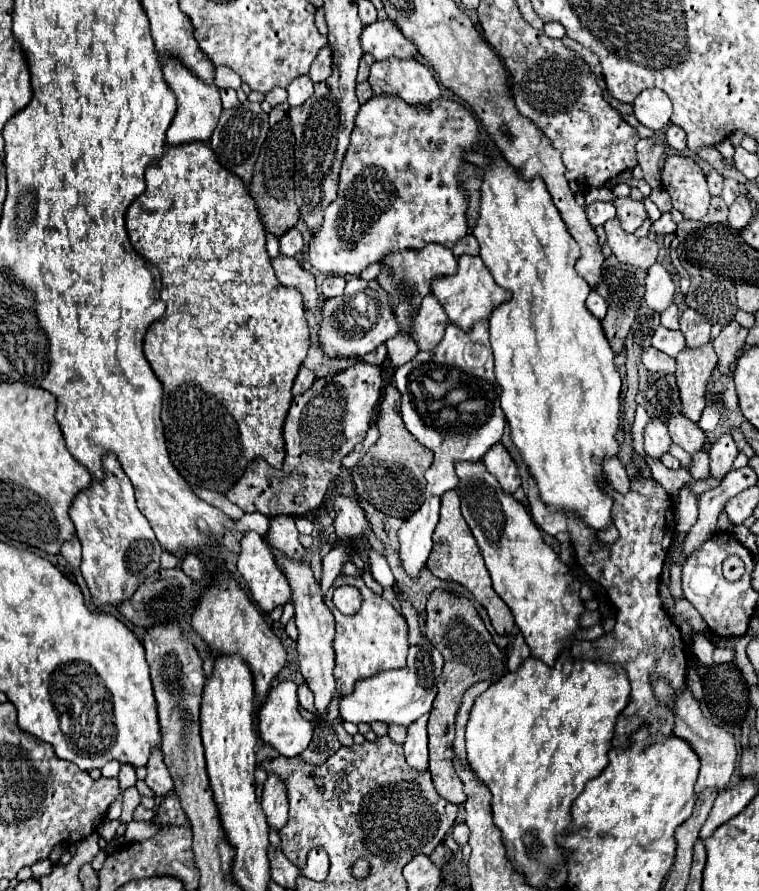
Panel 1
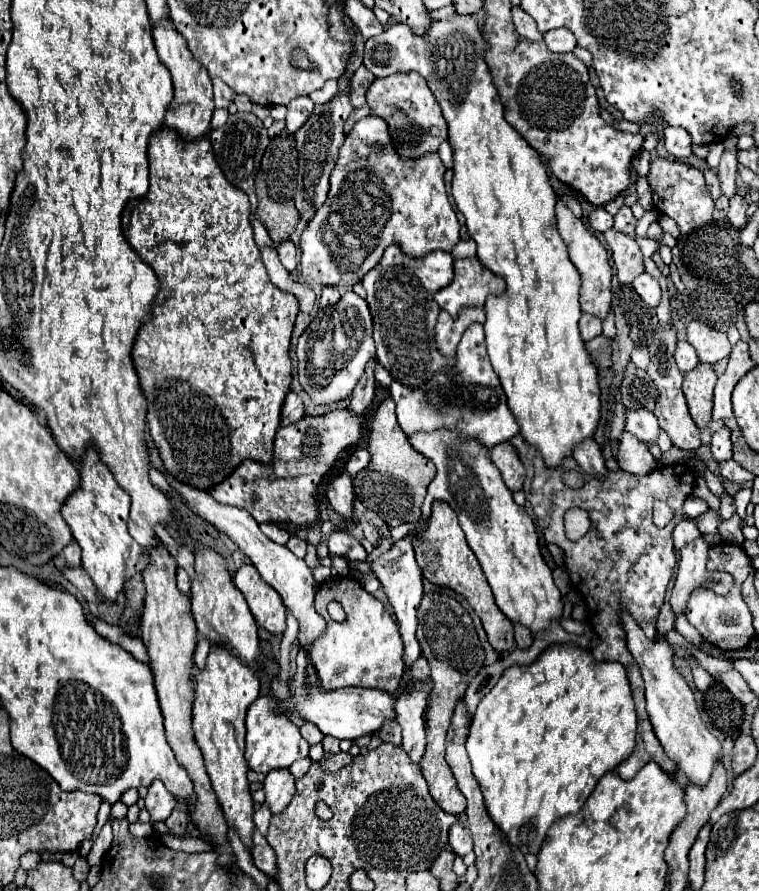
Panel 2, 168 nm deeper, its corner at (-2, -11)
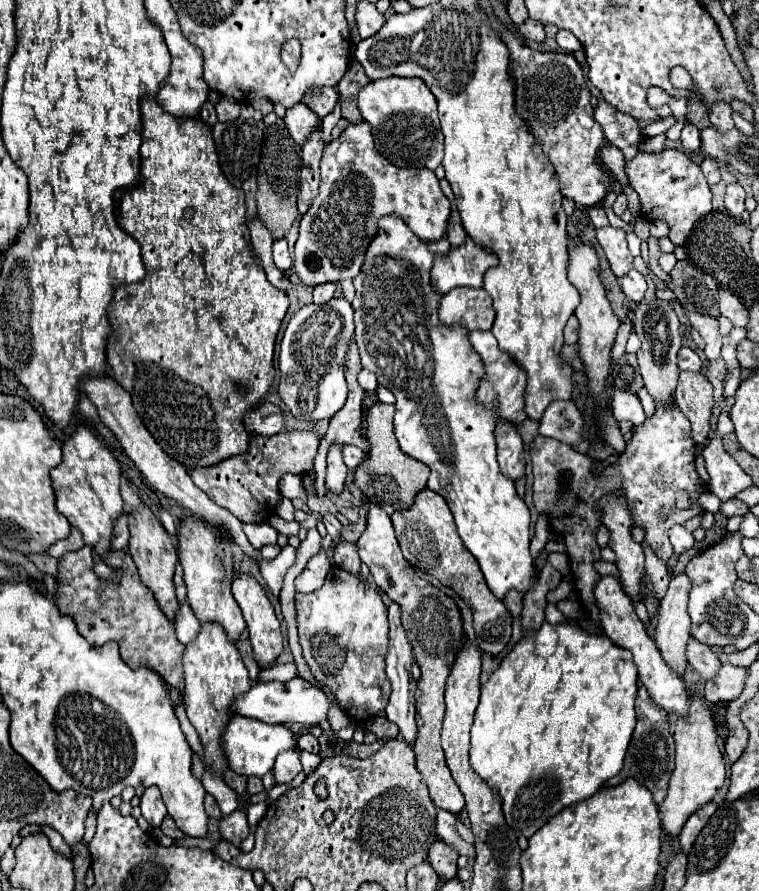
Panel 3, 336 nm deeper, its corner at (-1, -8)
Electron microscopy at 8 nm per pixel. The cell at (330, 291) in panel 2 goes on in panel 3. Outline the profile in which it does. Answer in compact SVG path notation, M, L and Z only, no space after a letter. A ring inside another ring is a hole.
M318 284L314 288L314 302L316 304L328 302L330 298L334 298L334 292L336 292L336 284Z

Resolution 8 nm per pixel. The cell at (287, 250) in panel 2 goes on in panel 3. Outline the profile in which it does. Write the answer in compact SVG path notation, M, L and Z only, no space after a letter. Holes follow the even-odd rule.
M286 238L274 242L274 262L282 272L286 272L292 266L292 258L290 258L290 252L288 252Z

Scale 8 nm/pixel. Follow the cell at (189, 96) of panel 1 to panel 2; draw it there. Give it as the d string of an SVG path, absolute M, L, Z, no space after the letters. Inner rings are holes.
M159 21L153 25L153 41L159 53L159 59L169 67L171 77L173 77L173 87L175 87L175 95L173 101L169 103L169 109L165 113L165 125L175 129L181 137L185 139L195 139L195 137L203 137L205 133L211 131L211 115L215 105L211 103L211 77L207 75L207 69L197 63L197 59L193 59L187 41L183 39L183 35L177 33L173 21Z

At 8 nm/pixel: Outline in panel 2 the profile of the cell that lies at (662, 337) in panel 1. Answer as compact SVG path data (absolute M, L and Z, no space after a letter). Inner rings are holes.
M687 341L677 343L675 359L677 359L677 367L679 367L679 371L683 371L683 373L687 373L687 371L691 371L691 369L695 369L695 367L699 365L699 357L697 357L695 349L693 349Z

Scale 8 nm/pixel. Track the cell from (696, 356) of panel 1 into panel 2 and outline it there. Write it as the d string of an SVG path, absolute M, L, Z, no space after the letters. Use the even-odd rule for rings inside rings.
M699 363L699 367L685 373L683 393L689 405L689 413L699 429L707 427L707 423L711 421L715 381L717 381L717 375L707 363Z

